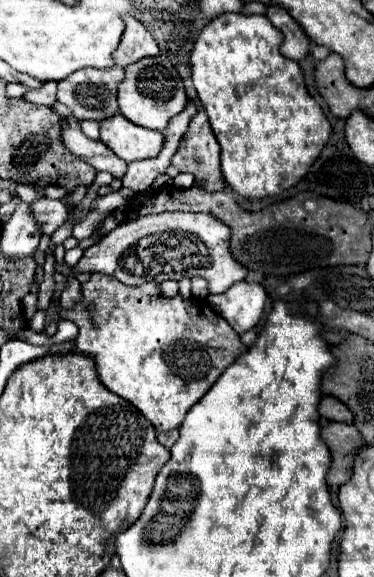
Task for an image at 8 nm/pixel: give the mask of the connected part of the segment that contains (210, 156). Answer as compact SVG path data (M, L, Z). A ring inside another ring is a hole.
M198 112L190 120L180 148L172 158L172 166L180 172L192 172L208 192L218 192L226 186L220 172L220 146L204 112Z

